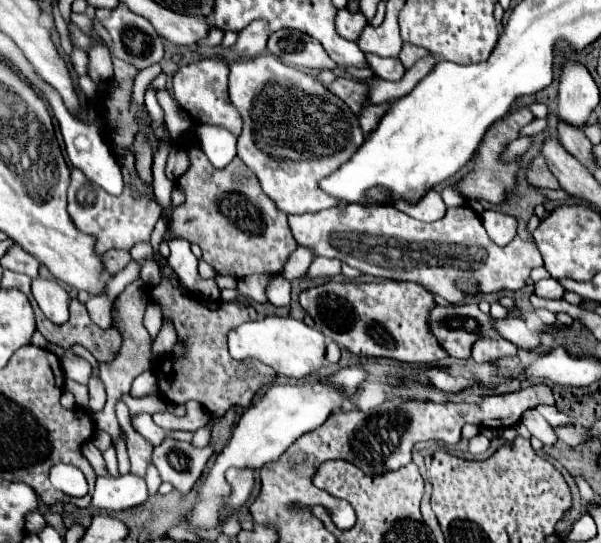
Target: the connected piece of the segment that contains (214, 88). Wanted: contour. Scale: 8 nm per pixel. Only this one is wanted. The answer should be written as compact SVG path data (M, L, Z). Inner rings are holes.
M202 59L186 67L180 67L174 75L174 99L196 123L218 125L228 129L236 137L240 135L242 119L228 99L228 65L224 61Z

